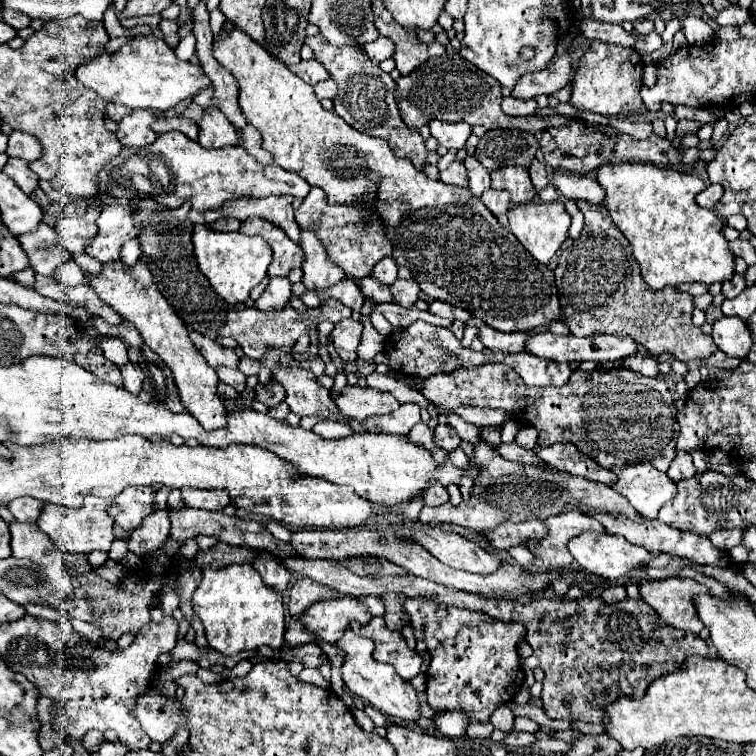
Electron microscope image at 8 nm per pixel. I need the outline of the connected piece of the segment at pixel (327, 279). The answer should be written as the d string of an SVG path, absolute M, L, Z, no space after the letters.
M301 229L301 247L305 251L303 283L309 291L325 289L345 277L343 269L339 269L335 263L331 263L319 235L311 233L311 229Z

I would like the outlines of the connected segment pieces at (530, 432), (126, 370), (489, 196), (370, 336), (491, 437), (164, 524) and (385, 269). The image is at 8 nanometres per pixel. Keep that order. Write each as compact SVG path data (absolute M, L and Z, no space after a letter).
M527 425L527 427L521 427L521 431L517 433L515 441L517 441L521 447L525 447L525 449L533 449L535 443L537 443L537 437L539 437L539 431L533 429L531 425Z
M127 363L121 367L121 375L123 375L123 387L129 393L139 393L141 391L141 383L143 383L143 371L139 369L139 365L135 363Z
M487 189L481 195L481 201L485 203L485 207L499 219L499 223L503 227L507 227L507 211L511 207L509 201L509 193L507 191L497 191L497 189Z
M363 315L363 335L361 335L361 345L359 345L359 357L373 361L375 355L381 351L383 347L383 337L375 331L375 327L371 325L369 315Z
M489 425L489 427L479 427L479 435L491 443L491 445L499 445L501 443L501 427Z
M155 511L149 517L143 519L143 523L133 529L131 541L129 541L129 551L133 551L135 555L149 555L155 553L157 549L161 549L167 541L167 533L169 533L169 521L167 521L167 511Z
M387 257L387 259L383 259L383 261L379 261L375 267L373 267L373 273L371 273L373 277L377 277L381 283L385 283L385 285L391 285L391 283L395 283L395 279L397 279L397 263L395 263L395 259L393 257Z

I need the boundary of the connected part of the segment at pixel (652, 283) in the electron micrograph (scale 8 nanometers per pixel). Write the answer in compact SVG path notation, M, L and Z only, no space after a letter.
M617 163L597 169L597 183L605 189L605 207L615 221L617 229L627 237L635 261L641 265L641 277L651 289L663 289L665 285L679 283L715 283L733 277L733 253L727 249L727 241L721 235L723 221L709 209L695 203L695 195L705 189L705 183L689 173L673 169L661 169L651 163Z

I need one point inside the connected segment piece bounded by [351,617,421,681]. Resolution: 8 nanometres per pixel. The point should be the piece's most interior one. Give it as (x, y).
(390, 646)

